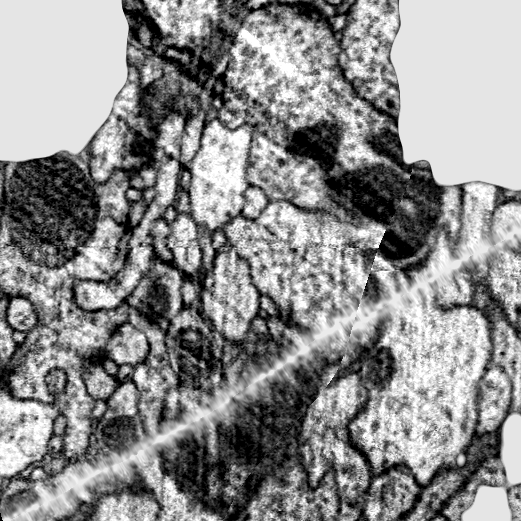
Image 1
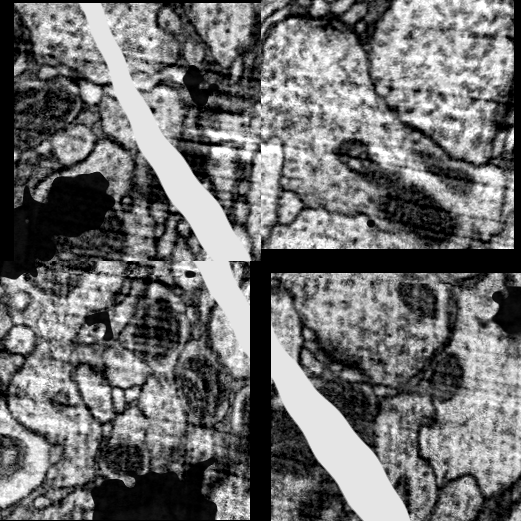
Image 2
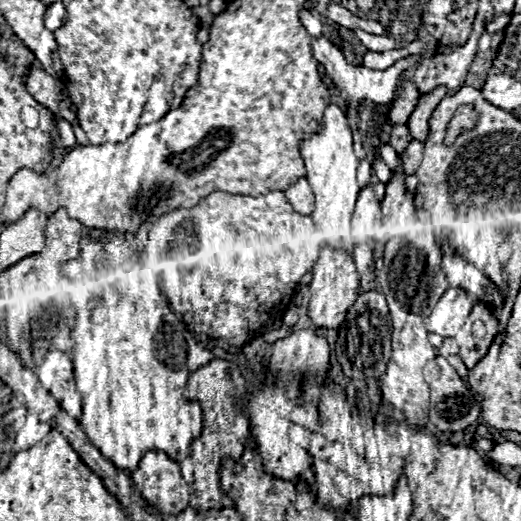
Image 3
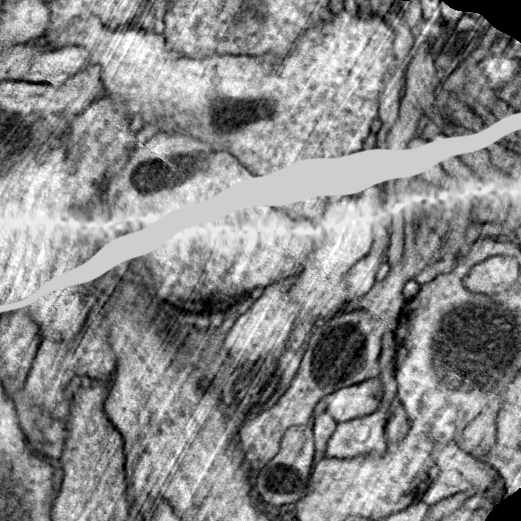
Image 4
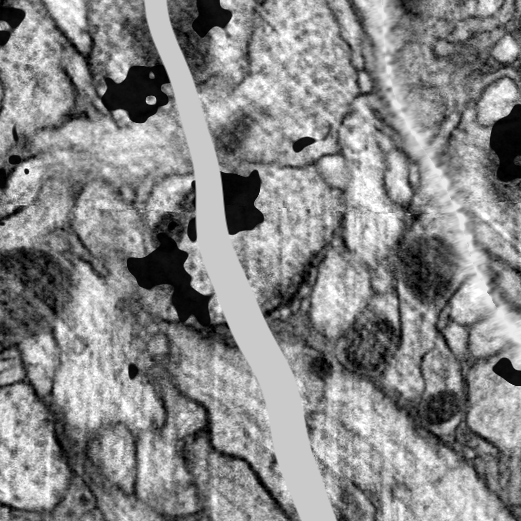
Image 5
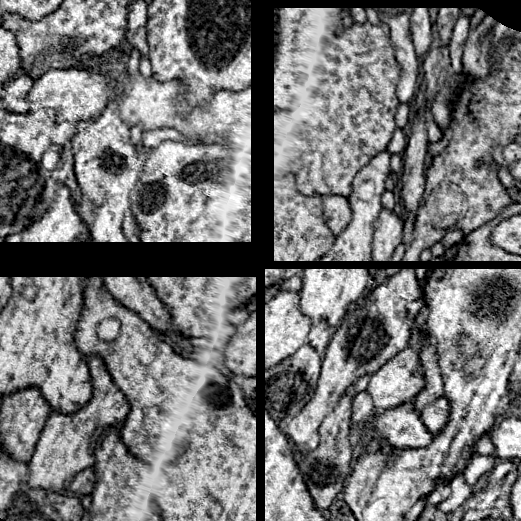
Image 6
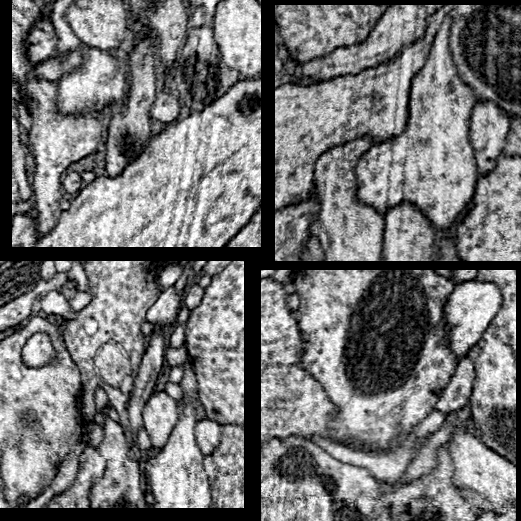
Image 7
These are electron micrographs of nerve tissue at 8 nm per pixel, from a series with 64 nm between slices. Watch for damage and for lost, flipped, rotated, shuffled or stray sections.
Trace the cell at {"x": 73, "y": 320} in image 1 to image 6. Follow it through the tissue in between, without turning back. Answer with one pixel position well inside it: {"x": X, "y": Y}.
{"x": 491, "y": 299}

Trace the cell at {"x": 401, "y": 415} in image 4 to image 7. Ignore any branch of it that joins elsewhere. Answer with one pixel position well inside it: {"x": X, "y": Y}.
{"x": 41, "y": 43}

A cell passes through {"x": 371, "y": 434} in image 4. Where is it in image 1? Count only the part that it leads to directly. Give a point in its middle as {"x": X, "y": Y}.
{"x": 99, "y": 385}

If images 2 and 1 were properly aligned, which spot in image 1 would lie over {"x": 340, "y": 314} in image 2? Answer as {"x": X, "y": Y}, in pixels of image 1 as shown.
{"x": 294, "y": 282}

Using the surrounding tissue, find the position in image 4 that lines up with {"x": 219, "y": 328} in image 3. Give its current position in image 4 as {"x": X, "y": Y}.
{"x": 154, "y": 263}

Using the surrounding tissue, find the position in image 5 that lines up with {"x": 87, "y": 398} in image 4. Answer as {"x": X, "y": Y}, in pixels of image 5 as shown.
{"x": 196, "y": 451}

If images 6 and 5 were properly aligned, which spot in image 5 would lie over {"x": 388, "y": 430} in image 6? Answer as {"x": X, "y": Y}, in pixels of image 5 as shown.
{"x": 489, "y": 341}

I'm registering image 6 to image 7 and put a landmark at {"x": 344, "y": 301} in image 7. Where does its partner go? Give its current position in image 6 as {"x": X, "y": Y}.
{"x": 294, "y": 31}

